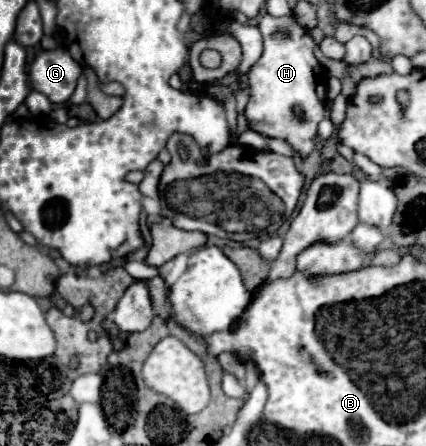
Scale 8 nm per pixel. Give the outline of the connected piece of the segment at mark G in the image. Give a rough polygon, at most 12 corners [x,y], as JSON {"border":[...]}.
{"border":[[66,48],[40,50],[30,84],[64,104],[82,74]]}

